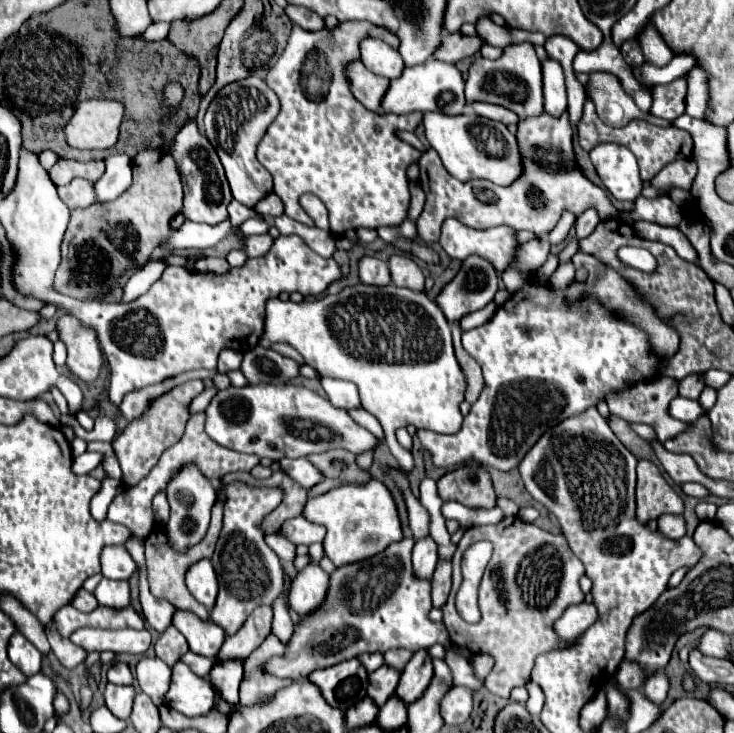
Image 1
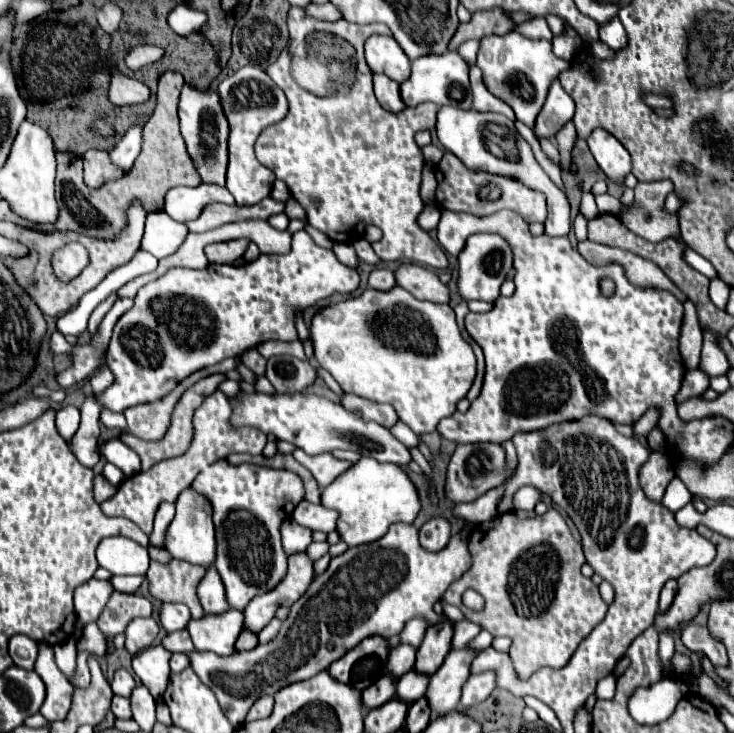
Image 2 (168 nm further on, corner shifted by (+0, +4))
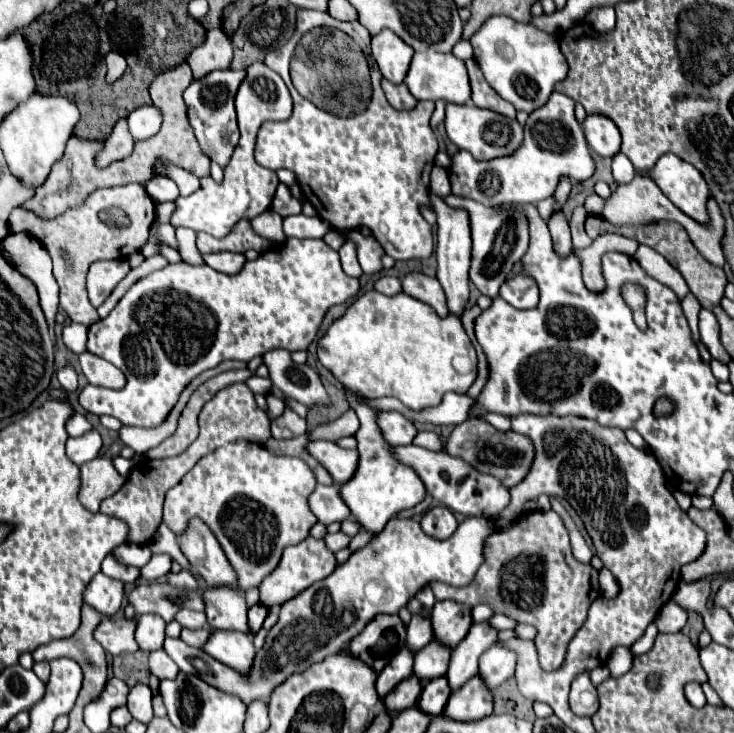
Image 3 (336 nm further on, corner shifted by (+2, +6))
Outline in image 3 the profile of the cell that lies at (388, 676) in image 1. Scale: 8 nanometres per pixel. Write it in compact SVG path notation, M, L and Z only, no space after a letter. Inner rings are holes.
M430 613L412 615L412 621L408 623L408 639L406 639L406 645L410 645L414 651L420 651L426 643L432 641L432 637L434 637L434 631L432 631Z

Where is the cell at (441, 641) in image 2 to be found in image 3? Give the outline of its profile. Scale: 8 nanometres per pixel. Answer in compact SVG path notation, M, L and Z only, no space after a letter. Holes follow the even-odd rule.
M452 599L436 601L432 609L432 627L434 637L448 647L456 647L460 639L468 633L472 625L472 609L462 603L452 603Z

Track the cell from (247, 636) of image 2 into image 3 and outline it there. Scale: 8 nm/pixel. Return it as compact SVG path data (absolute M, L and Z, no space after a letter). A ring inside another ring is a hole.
M256 603L254 607L250 607L250 611L248 611L248 625L250 625L250 629L254 633L262 627L266 615L268 615L268 607L264 607L262 603Z

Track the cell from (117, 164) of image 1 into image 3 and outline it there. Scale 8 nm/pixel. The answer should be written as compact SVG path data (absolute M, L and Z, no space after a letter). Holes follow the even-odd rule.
M144 105L128 115L128 123L130 123L130 133L134 141L140 141L140 139L148 139L158 133L162 125L162 115L158 107Z

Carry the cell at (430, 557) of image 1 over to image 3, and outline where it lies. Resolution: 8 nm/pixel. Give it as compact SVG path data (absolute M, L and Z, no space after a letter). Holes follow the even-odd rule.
M436 505L432 509L428 509L420 521L422 529L432 535L432 537L438 537L438 539L448 539L456 527L458 527L458 521L454 517L452 511L448 511L448 507L442 507L442 505Z

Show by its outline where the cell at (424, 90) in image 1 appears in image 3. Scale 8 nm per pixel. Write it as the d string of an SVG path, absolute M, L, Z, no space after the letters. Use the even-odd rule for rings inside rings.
M424 51L424 53L414 53L410 71L404 81L410 89L410 93L416 99L446 99L450 103L460 103L466 105L470 103L470 83L468 83L468 73L464 61L456 59L452 53L438 53L438 51Z

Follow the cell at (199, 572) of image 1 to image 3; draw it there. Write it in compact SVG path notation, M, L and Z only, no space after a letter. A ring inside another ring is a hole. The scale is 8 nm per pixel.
M214 587L204 591L208 625L218 631L240 631L252 635L248 627L248 605L240 591L230 587Z

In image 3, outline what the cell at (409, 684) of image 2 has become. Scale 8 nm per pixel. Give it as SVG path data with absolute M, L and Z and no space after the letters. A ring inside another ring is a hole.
M434 639L422 647L414 657L414 675L420 677L424 683L428 679L442 677L448 669L448 655L452 653L450 647L440 647Z

